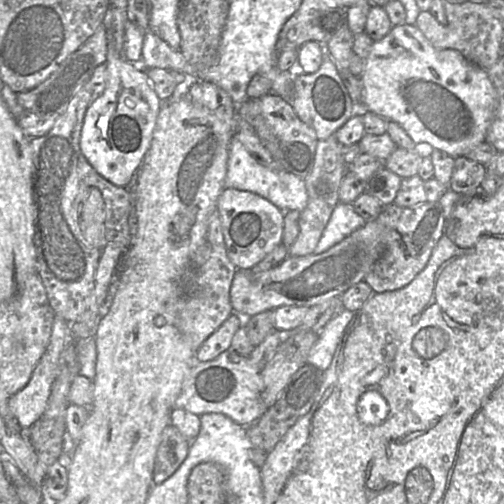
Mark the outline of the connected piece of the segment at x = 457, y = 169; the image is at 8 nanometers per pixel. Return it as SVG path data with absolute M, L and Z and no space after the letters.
M465 156L455 158L449 187L459 195L476 193L487 173L486 166Z

